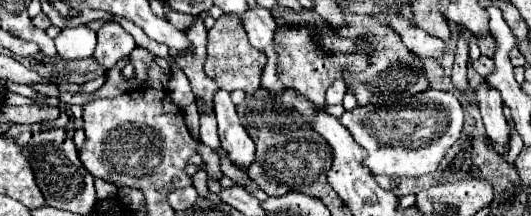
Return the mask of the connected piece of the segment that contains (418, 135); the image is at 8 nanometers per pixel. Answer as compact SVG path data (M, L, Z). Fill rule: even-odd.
M426 90L408 98L402 106L374 108L356 106L344 112L340 122L348 128L352 138L368 152L364 164L372 174L386 176L422 176L432 174L448 148L460 138L464 112L458 98L452 92Z

